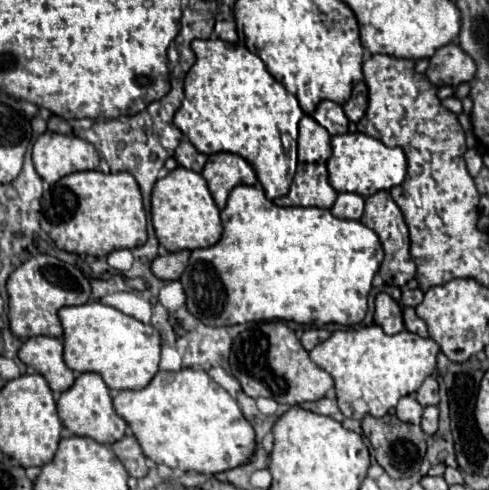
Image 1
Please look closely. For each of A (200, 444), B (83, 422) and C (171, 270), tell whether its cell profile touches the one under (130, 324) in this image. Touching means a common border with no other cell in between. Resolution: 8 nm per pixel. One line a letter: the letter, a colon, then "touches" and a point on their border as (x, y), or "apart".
A: touches (141, 387)
B: touches (102, 378)
C: apart

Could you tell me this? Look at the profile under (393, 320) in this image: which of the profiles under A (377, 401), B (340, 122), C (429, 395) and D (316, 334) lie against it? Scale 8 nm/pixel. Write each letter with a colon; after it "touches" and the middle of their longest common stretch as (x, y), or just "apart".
A: touches (387, 333)
B: apart
C: apart
D: apart

